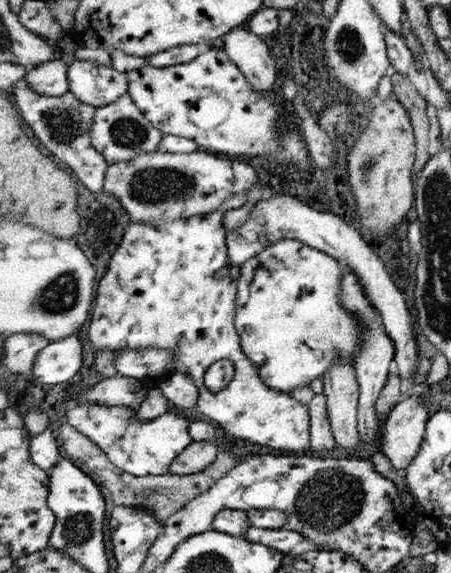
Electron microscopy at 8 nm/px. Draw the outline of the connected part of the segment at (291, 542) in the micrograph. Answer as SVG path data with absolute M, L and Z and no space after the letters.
M250 526L244 536L249 542L264 543L265 546L273 547L277 550L283 551L287 554L293 550L295 546L299 546L301 542L307 542L308 538L296 530L289 530L287 528L257 528Z

